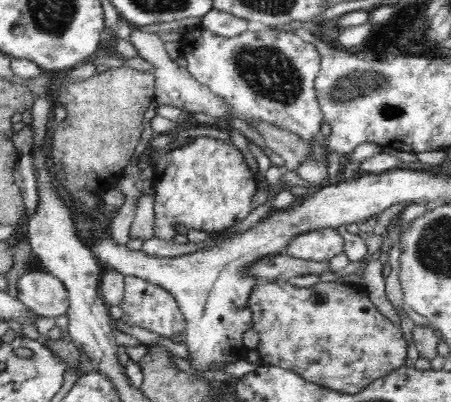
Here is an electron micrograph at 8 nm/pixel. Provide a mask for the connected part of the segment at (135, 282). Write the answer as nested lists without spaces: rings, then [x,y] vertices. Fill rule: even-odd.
[[[125,275],[124,298],[120,308],[124,316],[121,318],[128,326],[141,328],[165,338],[173,338],[175,334],[186,332],[186,321],[178,308],[176,299],[165,291],[161,285],[149,283],[140,276]]]

